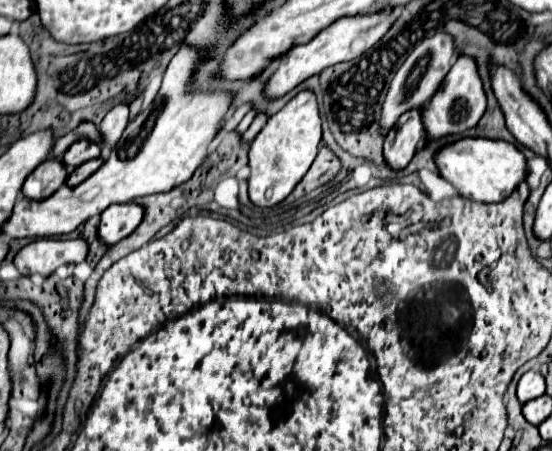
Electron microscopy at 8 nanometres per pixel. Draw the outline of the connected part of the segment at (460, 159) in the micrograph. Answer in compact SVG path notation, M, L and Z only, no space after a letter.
M465 138L445 146L435 156L441 176L451 182L463 198L473 202L501 202L527 178L527 158L513 144L487 138Z

